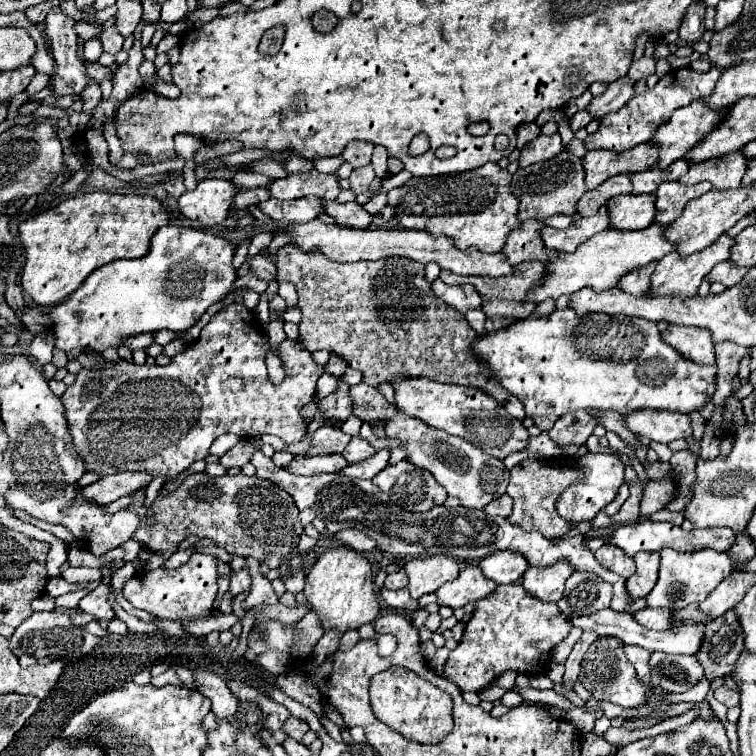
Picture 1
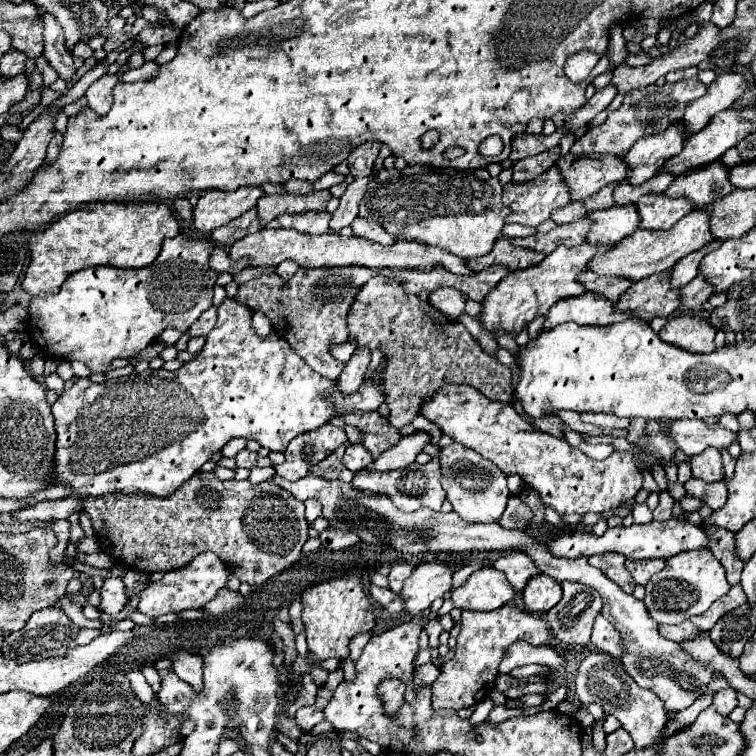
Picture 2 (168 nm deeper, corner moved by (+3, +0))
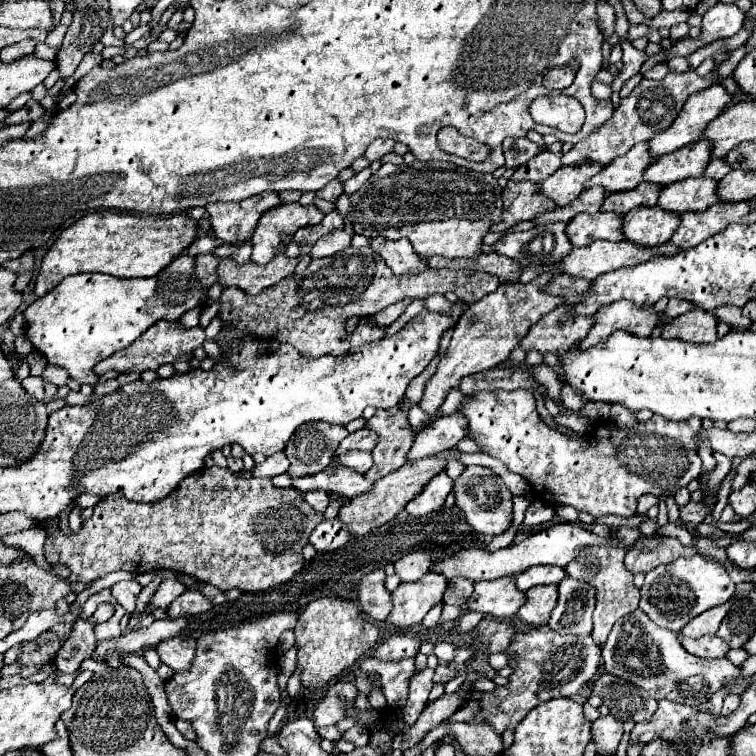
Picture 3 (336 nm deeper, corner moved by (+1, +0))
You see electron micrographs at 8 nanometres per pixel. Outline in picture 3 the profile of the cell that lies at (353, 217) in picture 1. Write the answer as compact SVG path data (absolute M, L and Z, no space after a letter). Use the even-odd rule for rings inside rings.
M376 237L372 239L370 247L388 263L388 267L392 267L392 271L396 275L402 275L406 271L424 271L426 265L424 261L412 251L412 245L408 243L408 239L384 239L384 237Z

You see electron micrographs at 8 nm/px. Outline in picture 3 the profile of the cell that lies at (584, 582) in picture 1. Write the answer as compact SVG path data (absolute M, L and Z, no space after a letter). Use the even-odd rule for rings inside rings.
M566 577L564 583L560 583L558 593L558 605L552 611L548 627L560 635L590 635L596 603L596 591L592 591L592 585Z

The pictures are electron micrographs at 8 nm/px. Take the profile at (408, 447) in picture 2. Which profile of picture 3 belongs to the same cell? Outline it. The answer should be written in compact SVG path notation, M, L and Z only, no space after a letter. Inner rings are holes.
M460 413L440 417L432 425L418 431L410 451L408 461L418 461L430 455L436 455L440 451L456 447L460 439L466 437L466 419Z

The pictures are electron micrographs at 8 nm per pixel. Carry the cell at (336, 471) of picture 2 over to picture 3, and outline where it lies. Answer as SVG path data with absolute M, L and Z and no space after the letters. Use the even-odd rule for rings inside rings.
M358 429L358 431L350 433L350 435L340 443L340 447L336 449L336 455L338 455L338 453L344 453L344 451L350 451L350 449L372 451L374 445L376 445L376 433L374 433L374 431L368 431L368 429Z

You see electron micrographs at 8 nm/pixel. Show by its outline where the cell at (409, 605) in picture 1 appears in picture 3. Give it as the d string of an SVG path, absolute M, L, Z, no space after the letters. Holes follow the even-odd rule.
M378 569L364 575L358 585L360 609L376 621L384 621L386 615L392 611L392 599L384 587L384 577L384 571Z

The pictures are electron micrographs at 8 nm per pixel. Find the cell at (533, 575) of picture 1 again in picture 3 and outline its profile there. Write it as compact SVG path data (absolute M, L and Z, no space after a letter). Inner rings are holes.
M532 587L526 591L526 603L518 611L518 619L528 625L546 625L556 607L558 587Z

